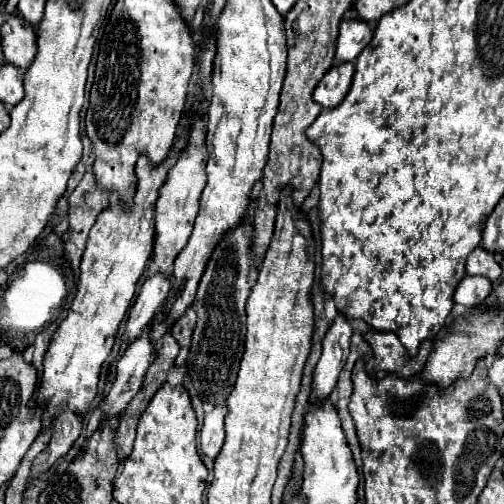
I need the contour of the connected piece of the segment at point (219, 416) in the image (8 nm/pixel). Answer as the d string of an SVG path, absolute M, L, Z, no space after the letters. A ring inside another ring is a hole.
M215 406L209 414L205 414L205 422L199 432L199 446L205 456L217 458L223 442L225 442L225 430L223 430L223 420L227 414L227 406Z

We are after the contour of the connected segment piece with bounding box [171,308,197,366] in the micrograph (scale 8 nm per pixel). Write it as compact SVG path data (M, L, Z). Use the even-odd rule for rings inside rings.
M189 308L171 328L171 336L179 342L179 354L177 354L177 360L175 360L175 366L183 366L185 360L187 360L187 354L189 354L189 346L191 346L191 334L193 334L193 328L195 328L195 322L197 322L197 314L193 308Z

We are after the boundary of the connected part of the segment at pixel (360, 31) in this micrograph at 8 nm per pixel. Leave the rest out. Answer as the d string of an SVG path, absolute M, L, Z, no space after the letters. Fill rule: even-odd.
M343 20L339 24L335 60L339 62L353 62L359 52L371 42L373 30L363 20Z

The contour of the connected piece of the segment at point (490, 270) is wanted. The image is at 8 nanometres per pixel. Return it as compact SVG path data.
M477 246L467 258L467 274L481 274L481 276L487 276L489 280L497 280L501 274L501 268L491 252Z

